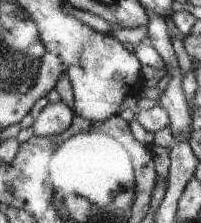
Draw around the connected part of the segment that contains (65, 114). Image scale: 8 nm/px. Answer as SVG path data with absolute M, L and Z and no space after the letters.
M59 101L49 104L38 114L34 126L37 137L46 138L66 132L74 122L76 113L67 104Z

